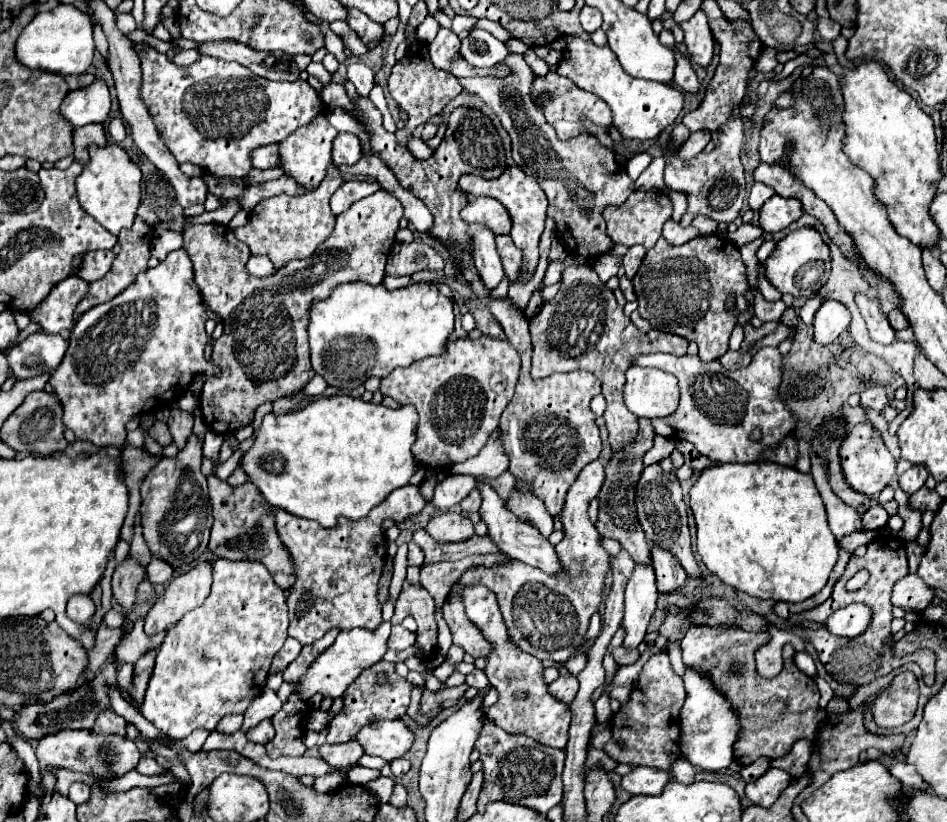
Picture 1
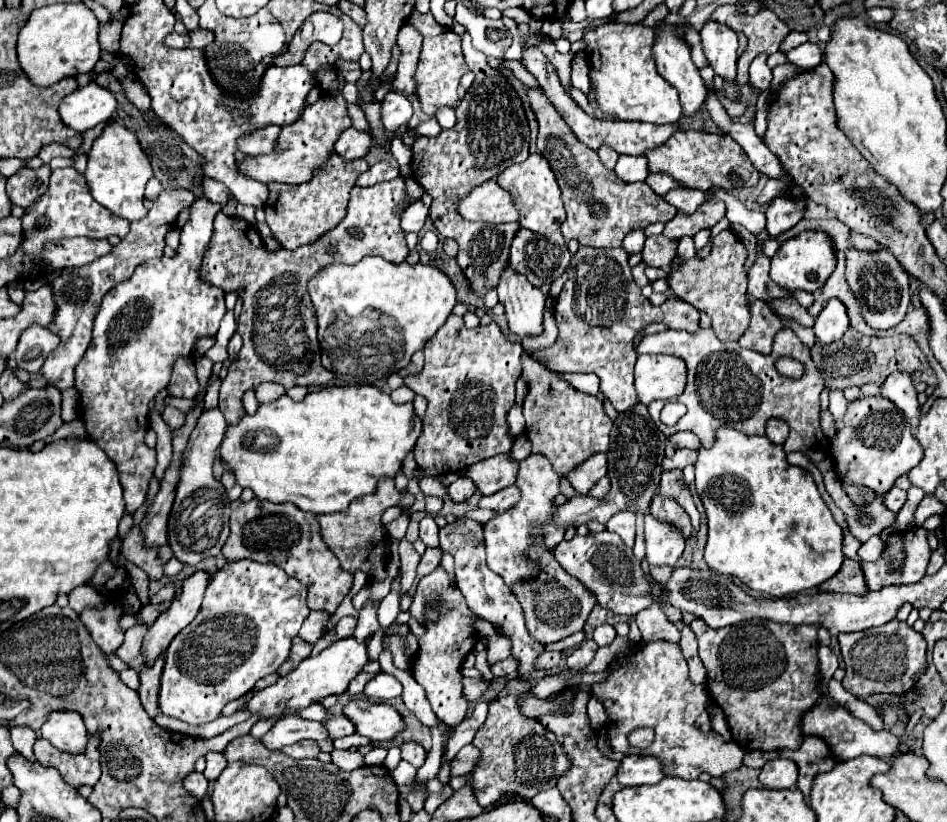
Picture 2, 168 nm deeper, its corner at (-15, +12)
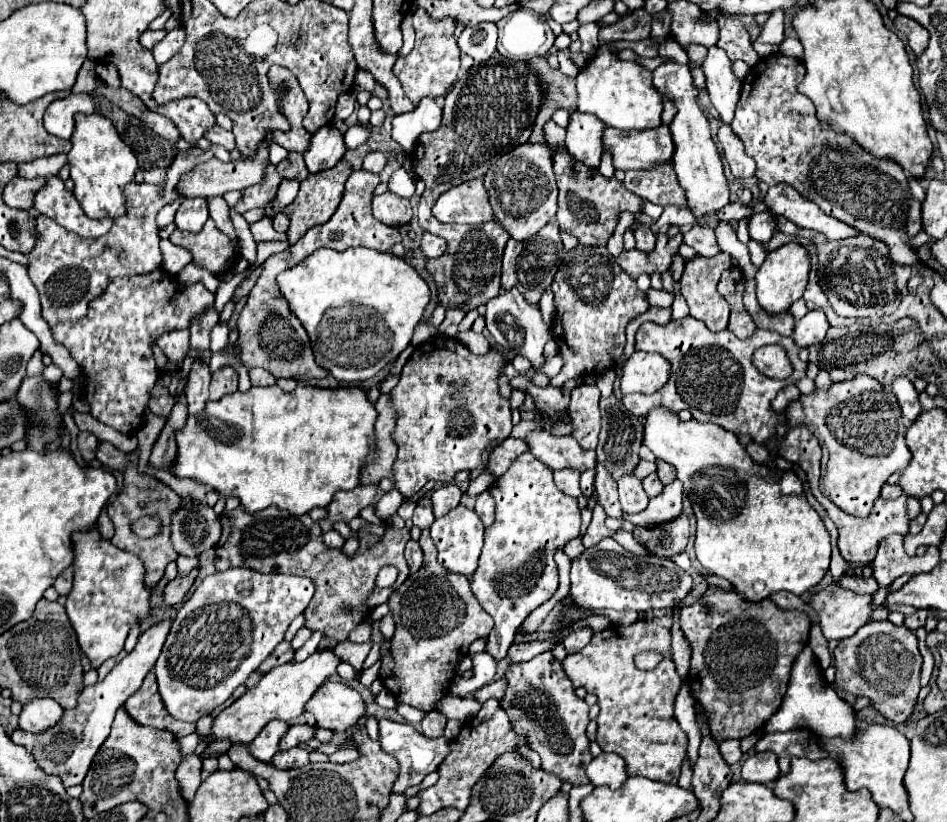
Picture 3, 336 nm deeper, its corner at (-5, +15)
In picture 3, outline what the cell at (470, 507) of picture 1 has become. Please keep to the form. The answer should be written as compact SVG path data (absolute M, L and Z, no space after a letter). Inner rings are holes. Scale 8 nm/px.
M513 437L505 439L501 445L497 445L497 447L489 453L489 459L487 459L487 465L485 465L483 473L489 473L493 479L501 477L501 475L511 467L511 463L513 463L521 453L525 453L525 451L527 451L525 441L513 439Z

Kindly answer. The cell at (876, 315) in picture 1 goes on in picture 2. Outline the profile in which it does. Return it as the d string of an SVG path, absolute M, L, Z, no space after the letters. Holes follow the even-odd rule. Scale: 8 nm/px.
M845 250L845 276L851 292L857 296L863 308L863 320L871 328L893 328L897 326L907 308L911 306L911 290L909 290L909 276L901 268L901 264L891 256L889 250Z

